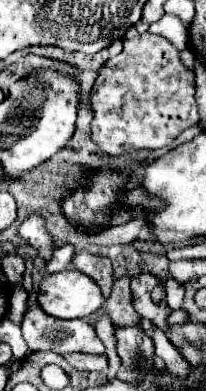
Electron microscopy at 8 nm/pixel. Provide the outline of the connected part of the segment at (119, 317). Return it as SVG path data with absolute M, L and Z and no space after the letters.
M120 277L114 283L112 295L104 301L104 309L114 325L140 325L140 317L128 317L128 311L134 313L130 303L130 277Z

